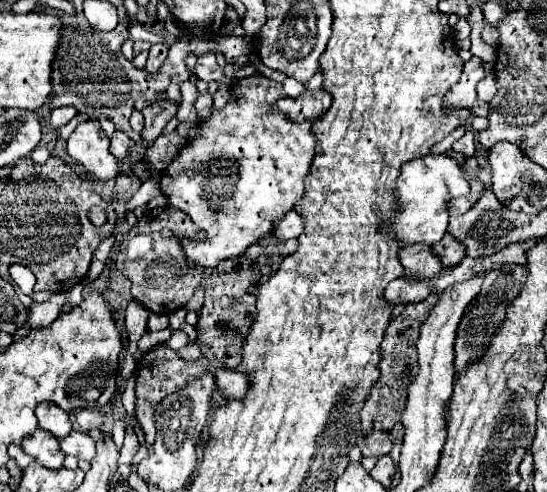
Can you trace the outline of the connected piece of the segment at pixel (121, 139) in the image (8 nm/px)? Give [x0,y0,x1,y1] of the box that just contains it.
[111,132,131,160]

